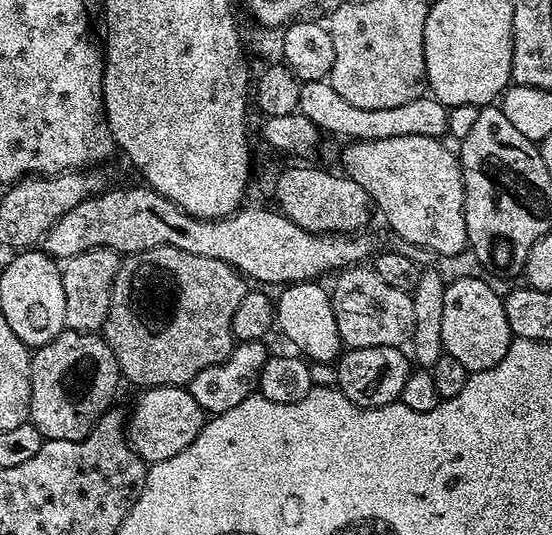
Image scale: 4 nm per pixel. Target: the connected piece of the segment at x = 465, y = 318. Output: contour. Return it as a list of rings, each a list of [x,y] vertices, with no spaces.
[[[460,278],[446,284],[443,295],[443,325],[442,347],[444,352],[449,353],[470,373],[478,373],[484,369],[490,369],[499,364],[507,355],[510,341],[514,340],[513,332],[509,329],[505,303],[503,298],[495,293],[483,278]]]

